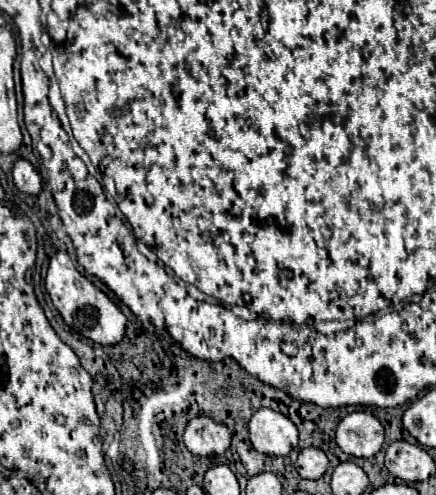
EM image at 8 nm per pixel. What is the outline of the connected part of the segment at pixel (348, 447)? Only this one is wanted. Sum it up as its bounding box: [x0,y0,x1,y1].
[336,411,384,459]

